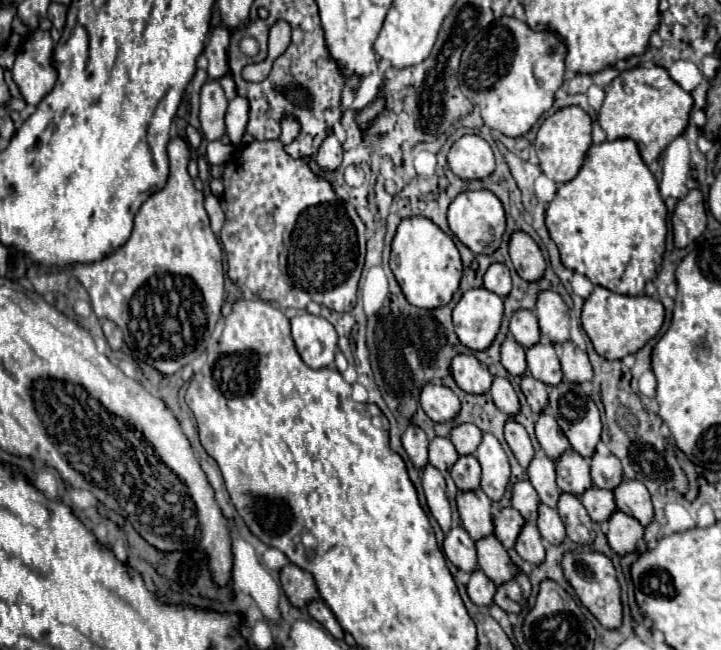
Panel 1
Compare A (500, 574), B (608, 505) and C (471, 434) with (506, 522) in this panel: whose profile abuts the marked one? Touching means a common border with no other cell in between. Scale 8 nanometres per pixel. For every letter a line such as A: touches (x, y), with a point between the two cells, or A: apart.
A: touches (500, 541)
B: apart
C: apart

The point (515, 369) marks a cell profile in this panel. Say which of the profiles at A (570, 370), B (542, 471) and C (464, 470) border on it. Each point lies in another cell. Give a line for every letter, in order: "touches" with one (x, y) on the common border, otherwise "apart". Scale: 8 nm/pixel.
A: apart
B: apart
C: apart

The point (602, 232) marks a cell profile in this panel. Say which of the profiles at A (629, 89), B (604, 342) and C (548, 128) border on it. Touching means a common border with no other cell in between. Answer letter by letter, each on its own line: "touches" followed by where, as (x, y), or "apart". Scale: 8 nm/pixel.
A: touches (634, 143)
B: touches (617, 293)
C: touches (579, 169)

